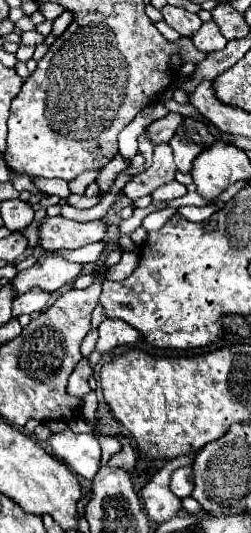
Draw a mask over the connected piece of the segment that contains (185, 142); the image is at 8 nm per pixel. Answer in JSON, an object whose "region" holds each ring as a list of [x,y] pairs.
{"region":[[[184,118],[178,126],[176,134],[170,140],[170,148],[174,152],[174,162],[180,172],[190,172],[194,158],[206,150],[214,142],[214,136],[206,130],[206,126],[194,118]]]}

